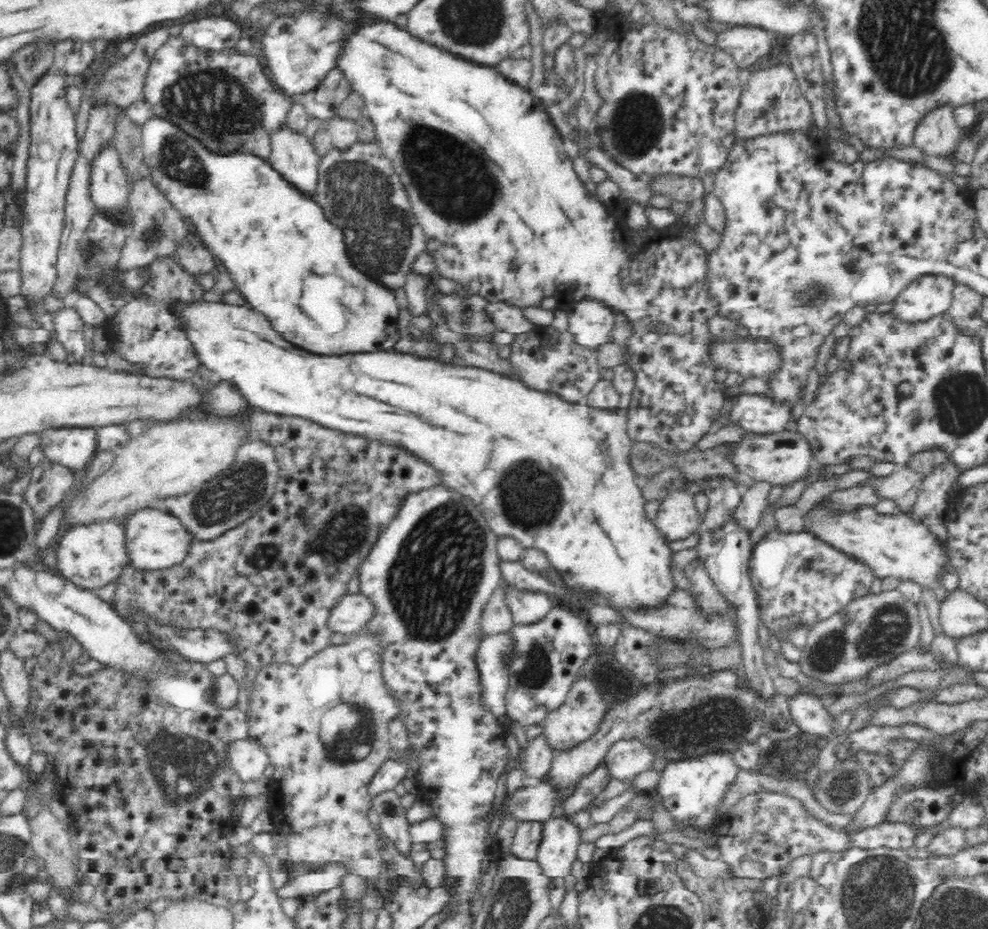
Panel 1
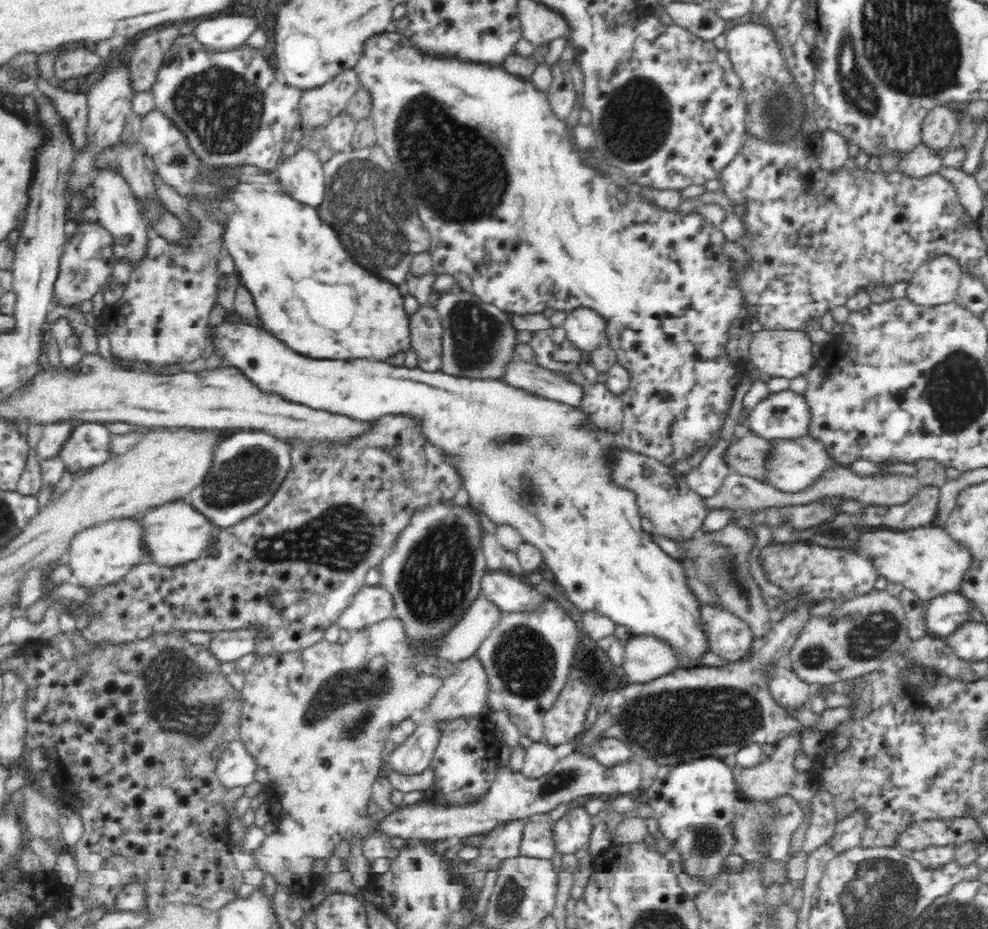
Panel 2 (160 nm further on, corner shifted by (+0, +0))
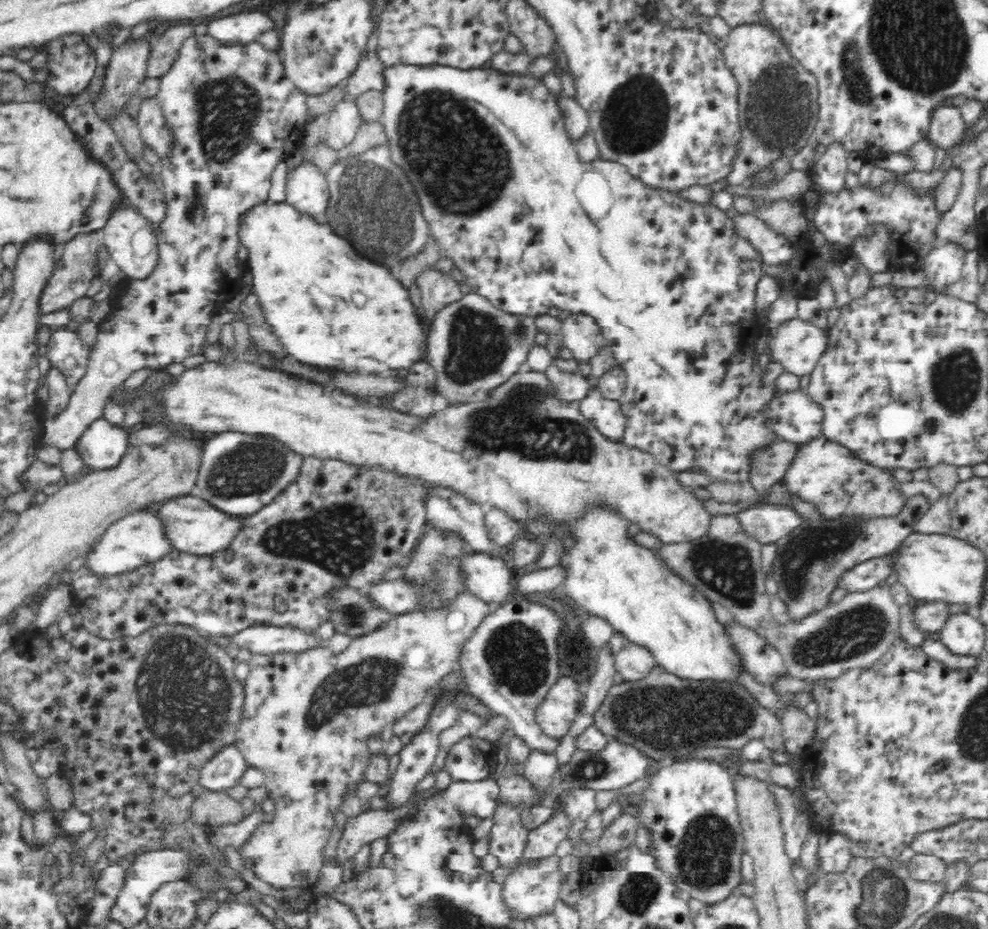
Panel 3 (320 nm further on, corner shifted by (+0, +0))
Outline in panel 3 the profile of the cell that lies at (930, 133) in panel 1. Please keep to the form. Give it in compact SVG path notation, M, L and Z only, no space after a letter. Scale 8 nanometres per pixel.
M950 103L942 104L933 111L927 132L928 142L946 151L962 142L966 132L965 124L959 107Z

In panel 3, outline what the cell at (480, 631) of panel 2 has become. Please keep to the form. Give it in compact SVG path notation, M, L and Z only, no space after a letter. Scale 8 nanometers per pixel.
M466 592L458 596L450 606L440 608L440 611L422 612L419 609L404 613L403 615L392 615L381 625L380 628L373 629L372 632L365 633L364 636L352 638L348 647L340 654L334 654L326 643L318 644L315 647L303 650L302 653L272 653L272 654L253 654L249 659L249 674L246 679L242 680L244 700L243 711L241 714L240 726L236 729L235 745L238 746L246 762L265 773L265 786L268 789L269 796L275 802L275 810L272 820L263 820L258 823L257 829L252 833L247 841L237 849L244 860L244 866L252 869L256 876L269 884L273 890L284 890L287 888L300 887L307 889L316 882L320 869L322 868L325 858L322 849L326 846L326 842L332 836L332 828L336 826L336 814L342 814L342 806L344 806L344 796L348 794L356 794L358 786L362 782L366 782L365 773L371 763L372 754L368 751L366 744L367 736L380 735L386 726L393 725L397 720L403 719L415 706L422 703L432 702L432 697L428 692L432 688L439 688L441 680L454 672L460 662L460 654L462 654L464 644L470 641L475 635L475 631L483 624L486 616L494 610L491 603L484 602L474 593Z

